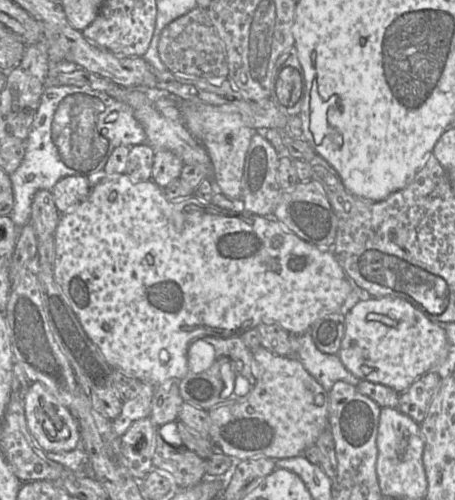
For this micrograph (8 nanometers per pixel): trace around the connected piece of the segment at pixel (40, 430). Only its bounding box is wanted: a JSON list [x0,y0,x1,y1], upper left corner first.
[24,382,80,452]

